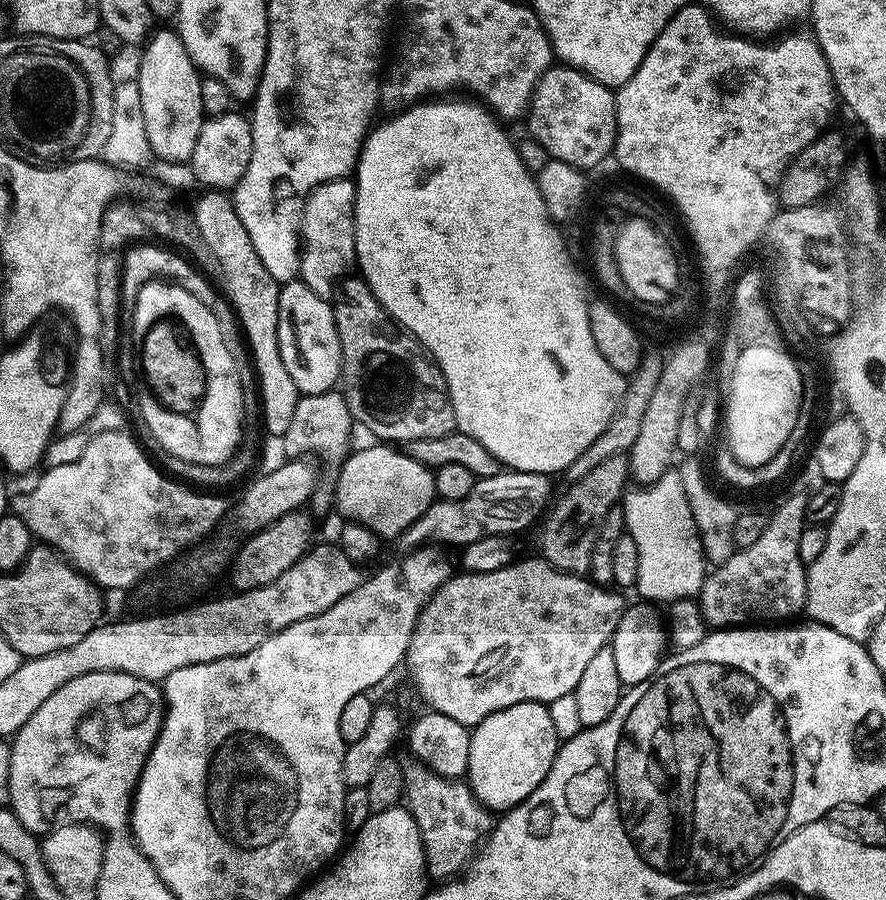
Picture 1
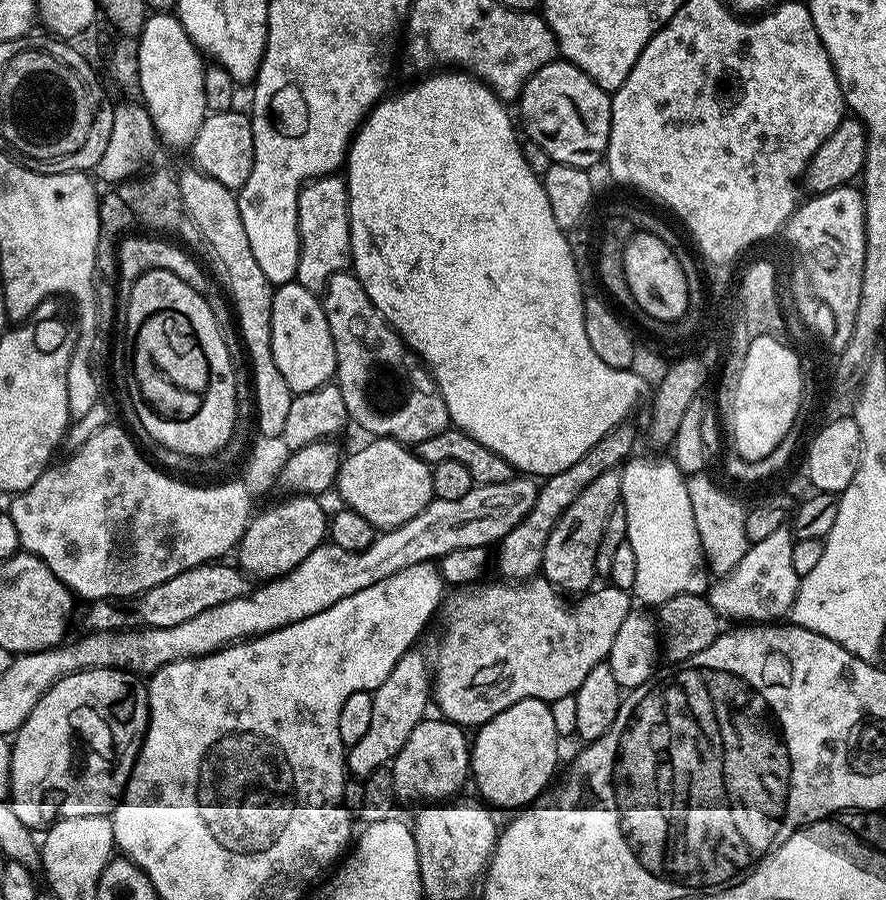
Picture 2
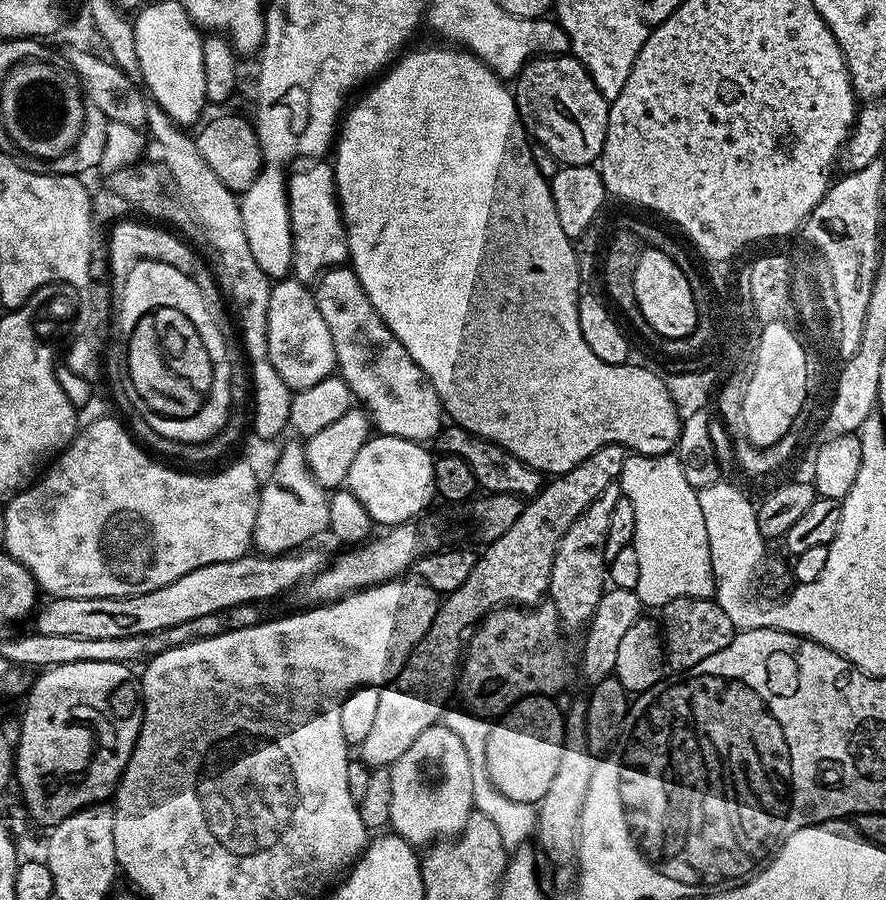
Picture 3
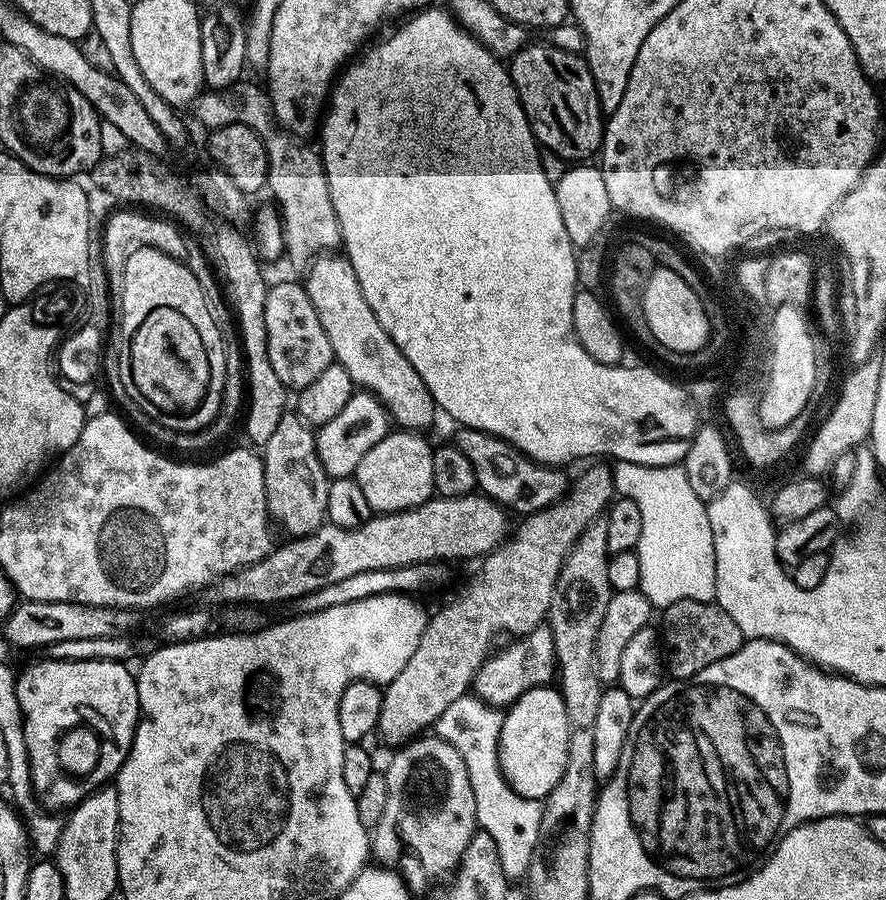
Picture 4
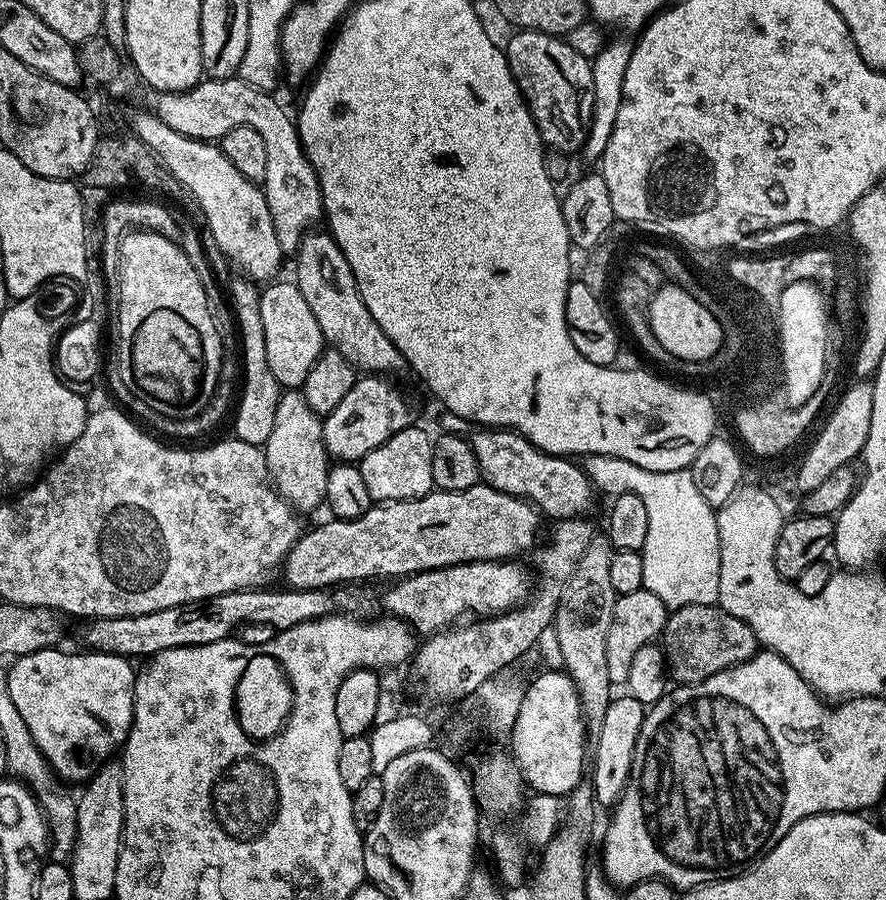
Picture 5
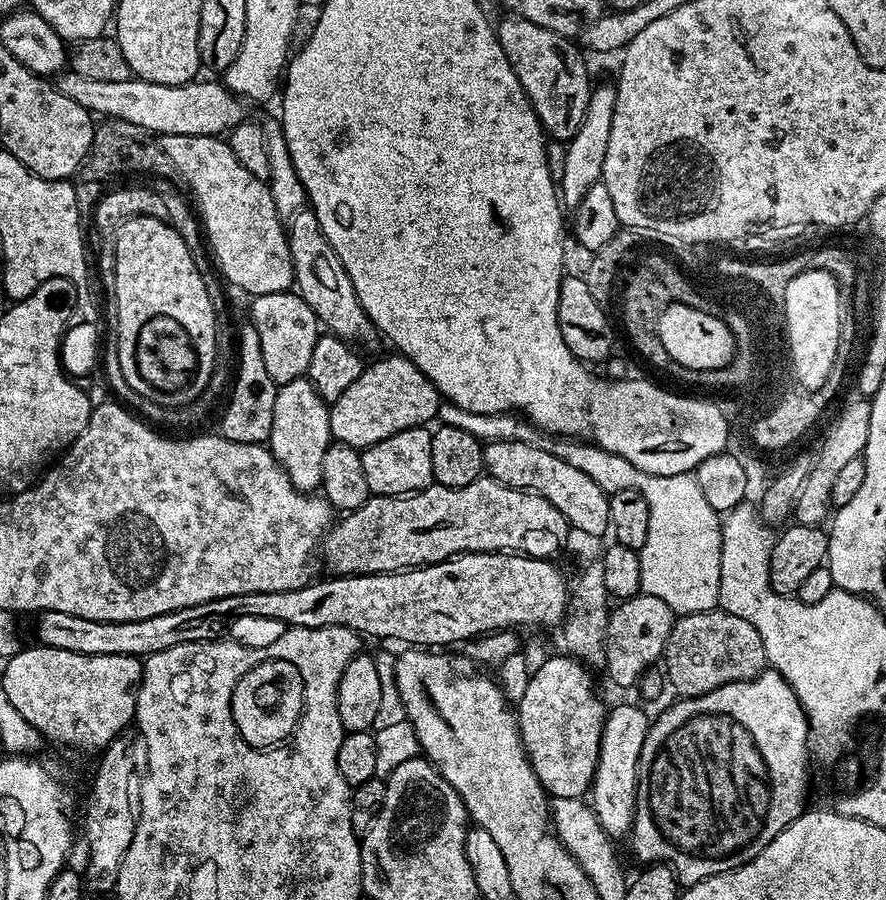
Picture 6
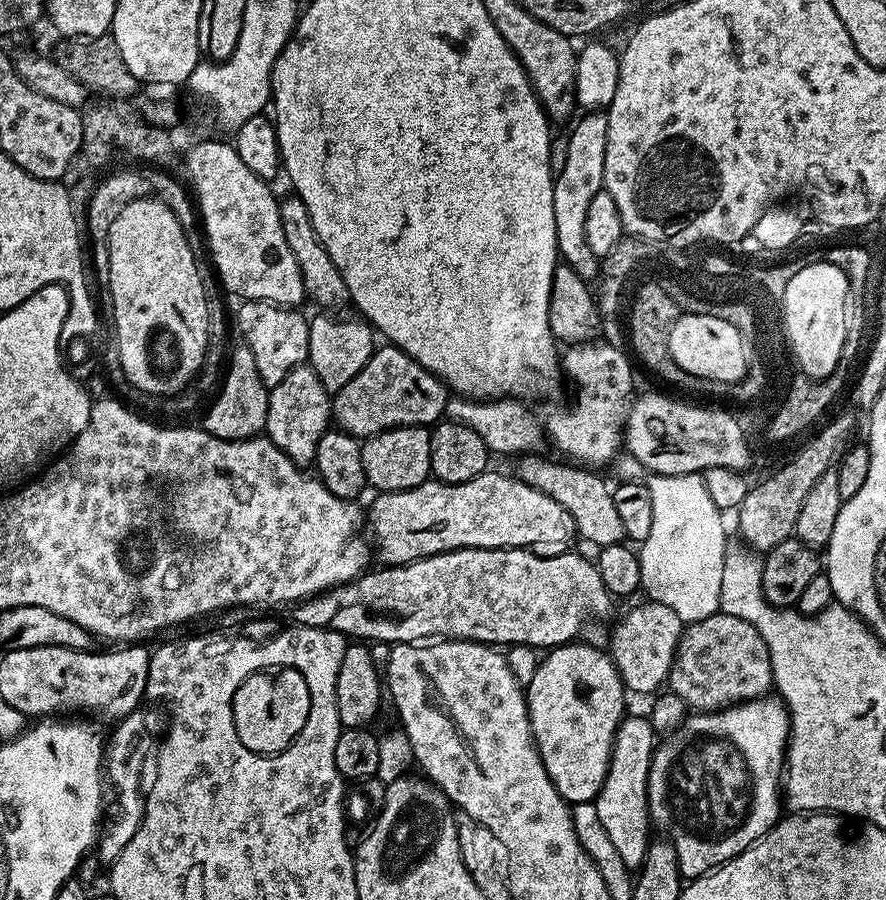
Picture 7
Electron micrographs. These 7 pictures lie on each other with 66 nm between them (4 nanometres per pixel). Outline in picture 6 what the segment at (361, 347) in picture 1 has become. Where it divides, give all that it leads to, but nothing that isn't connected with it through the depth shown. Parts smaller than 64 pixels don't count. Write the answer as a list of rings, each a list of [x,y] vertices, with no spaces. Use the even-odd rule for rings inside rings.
[[[311,207],[299,208],[291,216],[286,224],[286,235],[290,246],[295,291],[304,299],[306,306],[314,310],[317,321],[331,335],[349,342],[368,340],[374,336],[372,320],[366,310],[362,310],[358,294],[354,294],[354,282],[350,282],[346,266],[342,266],[338,254],[334,254],[334,246],[330,246],[326,234],[322,234],[322,226],[318,226],[318,218]]]

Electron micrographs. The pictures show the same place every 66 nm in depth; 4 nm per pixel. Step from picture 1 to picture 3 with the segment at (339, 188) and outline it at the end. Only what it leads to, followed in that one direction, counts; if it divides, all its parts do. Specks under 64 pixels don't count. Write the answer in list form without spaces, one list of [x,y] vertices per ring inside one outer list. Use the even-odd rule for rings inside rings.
[[[297,156],[287,173],[288,213],[292,227],[292,272],[300,283],[311,285],[330,268],[339,268],[349,259],[348,232],[344,228],[344,215],[340,213],[340,201],[336,194],[336,174],[327,159],[315,156]]]

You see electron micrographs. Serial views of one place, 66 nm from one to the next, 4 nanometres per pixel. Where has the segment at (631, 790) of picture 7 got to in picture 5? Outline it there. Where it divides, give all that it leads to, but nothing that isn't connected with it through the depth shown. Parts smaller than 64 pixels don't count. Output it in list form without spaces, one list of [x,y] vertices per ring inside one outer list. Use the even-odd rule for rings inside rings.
[[[627,694],[617,695],[610,702],[606,716],[602,718],[602,726],[595,729],[596,761],[593,764],[591,761],[590,764],[590,783],[597,805],[615,805],[616,801],[620,799],[620,795],[624,793],[624,787],[628,784],[628,777],[632,775],[634,746],[640,737],[645,711],[646,705],[638,702],[638,698]]]

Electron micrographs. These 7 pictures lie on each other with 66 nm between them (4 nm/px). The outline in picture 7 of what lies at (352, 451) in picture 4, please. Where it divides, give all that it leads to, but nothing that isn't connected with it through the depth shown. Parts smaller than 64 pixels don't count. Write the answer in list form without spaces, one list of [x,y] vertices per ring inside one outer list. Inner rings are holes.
[[[377,347],[370,362],[332,396],[332,420],[339,431],[367,438],[391,428],[432,426],[444,416],[444,407],[450,399],[444,383],[400,348],[383,347]]]

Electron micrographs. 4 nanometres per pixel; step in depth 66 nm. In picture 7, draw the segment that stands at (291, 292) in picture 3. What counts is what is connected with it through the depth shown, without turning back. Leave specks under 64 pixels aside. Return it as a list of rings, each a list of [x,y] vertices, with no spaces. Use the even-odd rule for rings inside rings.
[[[244,300],[241,308],[236,312],[236,324],[240,327],[240,332],[244,335],[243,347],[254,354],[254,366],[258,366],[258,374],[262,382],[269,386],[282,382],[290,370],[294,370],[299,364],[305,363],[308,359],[308,347],[310,346],[310,323],[309,317],[303,316],[300,310],[292,306],[283,304],[267,304],[264,300]]]

